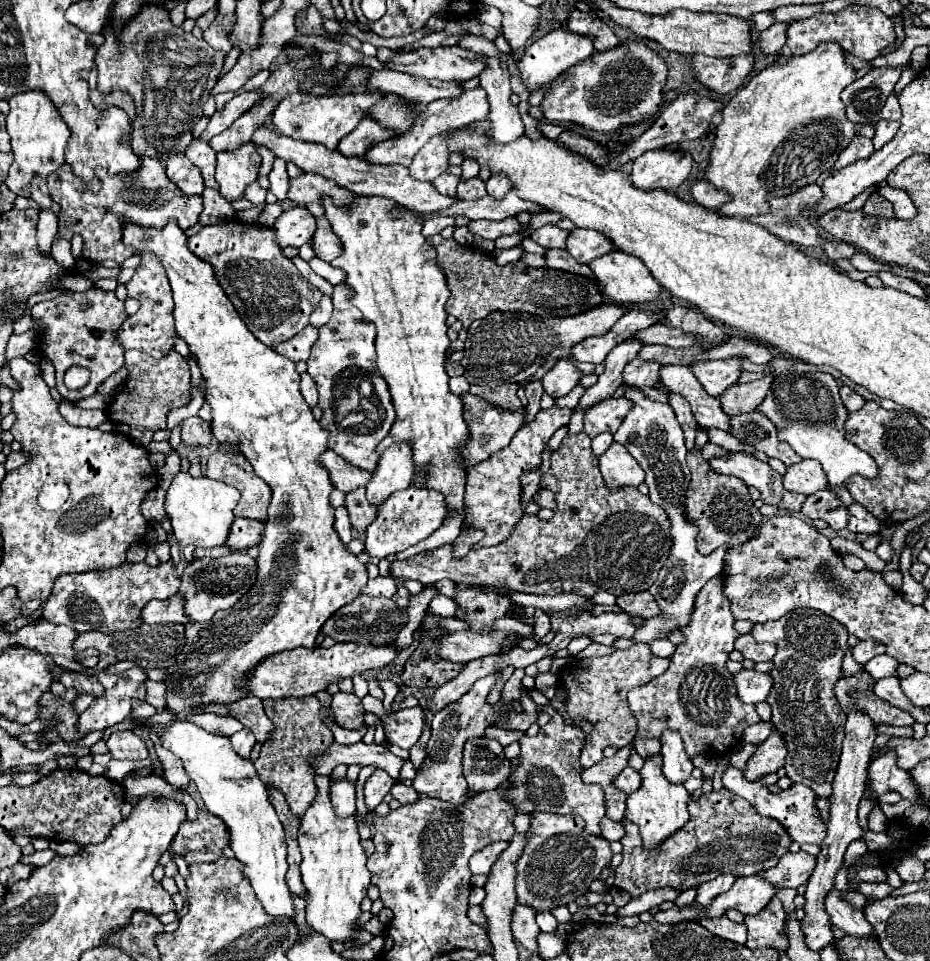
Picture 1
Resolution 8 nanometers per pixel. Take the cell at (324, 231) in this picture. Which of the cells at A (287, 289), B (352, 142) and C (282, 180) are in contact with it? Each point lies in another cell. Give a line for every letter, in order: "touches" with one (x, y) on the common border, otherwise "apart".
A: apart
B: apart
C: apart

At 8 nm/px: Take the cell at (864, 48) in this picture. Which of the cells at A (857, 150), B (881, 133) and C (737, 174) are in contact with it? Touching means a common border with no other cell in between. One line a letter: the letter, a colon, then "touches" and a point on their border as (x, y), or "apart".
A: apart
B: apart
C: touches (818, 44)

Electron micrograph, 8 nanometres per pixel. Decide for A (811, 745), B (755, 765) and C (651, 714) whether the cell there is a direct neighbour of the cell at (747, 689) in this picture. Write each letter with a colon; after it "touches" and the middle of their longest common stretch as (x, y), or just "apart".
A: touches (772, 686)
B: apart
C: touches (738, 693)

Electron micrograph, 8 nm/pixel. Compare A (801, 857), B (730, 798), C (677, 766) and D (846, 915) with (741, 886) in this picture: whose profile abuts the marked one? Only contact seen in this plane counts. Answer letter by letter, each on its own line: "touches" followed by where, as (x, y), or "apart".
A: touches (767, 880)
B: touches (749, 874)
C: apart
D: apart

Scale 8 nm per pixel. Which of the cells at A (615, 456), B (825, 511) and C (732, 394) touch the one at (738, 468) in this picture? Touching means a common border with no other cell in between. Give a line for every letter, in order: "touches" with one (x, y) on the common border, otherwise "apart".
A: apart
B: touches (802, 503)
C: apart

